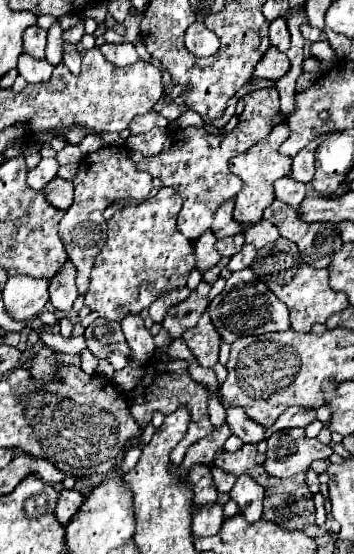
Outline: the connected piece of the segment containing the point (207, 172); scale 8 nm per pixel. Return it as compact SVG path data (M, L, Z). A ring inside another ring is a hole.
M275 88L251 92L245 96L245 110L239 116L239 124L229 134L213 136L205 128L177 130L177 138L169 138L159 154L147 156L137 164L139 170L161 178L163 186L175 188L181 194L183 208L177 216L177 230L189 240L197 240L203 230L209 230L217 208L237 196L243 182L231 174L227 162L229 158L245 152L249 146L261 142L269 134L269 120L275 114L279 114L279 92Z

